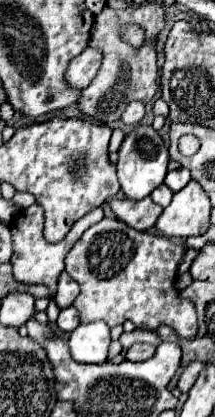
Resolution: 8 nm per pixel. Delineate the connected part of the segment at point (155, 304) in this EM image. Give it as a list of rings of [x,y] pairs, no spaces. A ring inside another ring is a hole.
[[[102,218],[90,226],[66,256],[66,272],[80,284],[80,294],[74,300],[80,322],[104,320],[114,328],[124,320],[132,320],[138,328],[148,330],[168,324],[178,336],[192,338],[198,328],[194,304],[178,298],[174,286],[176,268],[184,252],[182,242],[132,230],[118,218]]]

